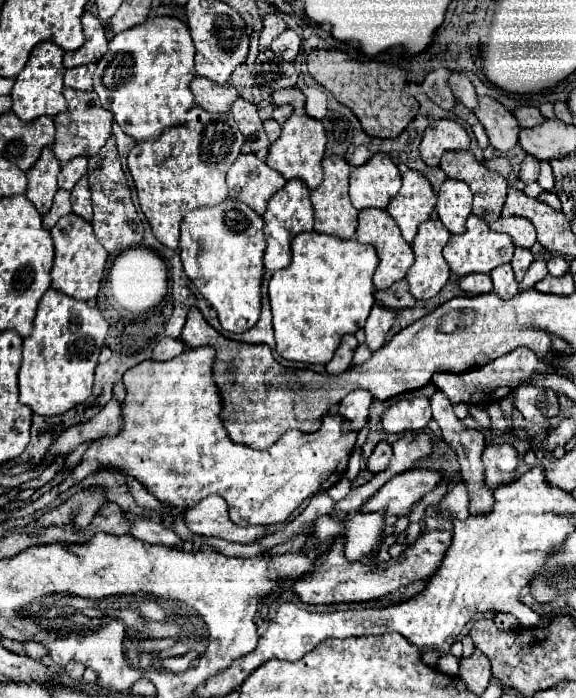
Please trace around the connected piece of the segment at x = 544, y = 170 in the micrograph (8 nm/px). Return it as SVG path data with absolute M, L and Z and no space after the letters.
M540 161L538 185L540 185L544 191L554 191L554 177L552 177L552 167L550 167L548 161Z

